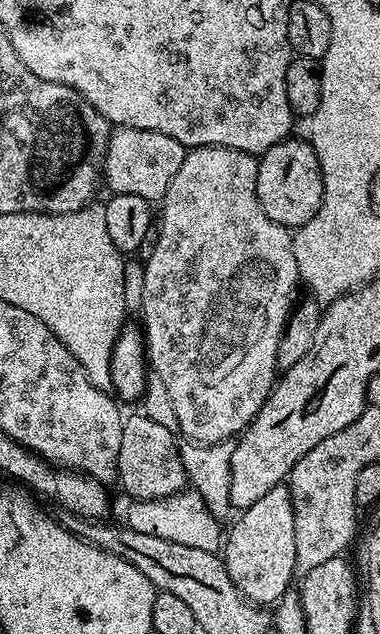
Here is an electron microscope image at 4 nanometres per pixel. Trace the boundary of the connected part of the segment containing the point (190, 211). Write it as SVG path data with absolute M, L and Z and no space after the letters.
M202 146L185 151L184 161L174 174L174 182L166 190L162 203L158 208L158 242L155 243L154 254L144 270L144 324L142 331L146 345L146 359L151 371L162 378L162 386L166 386L166 394L170 394L170 403L174 406L174 414L178 418L178 432L185 441L194 444L223 444L239 437L240 433L252 423L252 419L262 410L266 398L272 392L272 386L278 379L276 355L278 342L284 333L284 324L288 313L294 307L292 291L300 280L300 271L292 249L293 233L278 222L266 218L266 210L258 202L256 183L258 182L258 160L253 153L219 148L218 146Z

